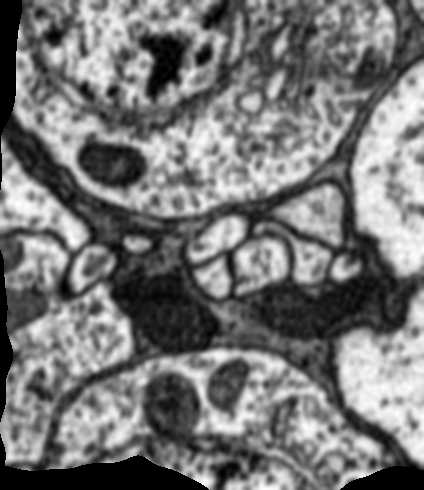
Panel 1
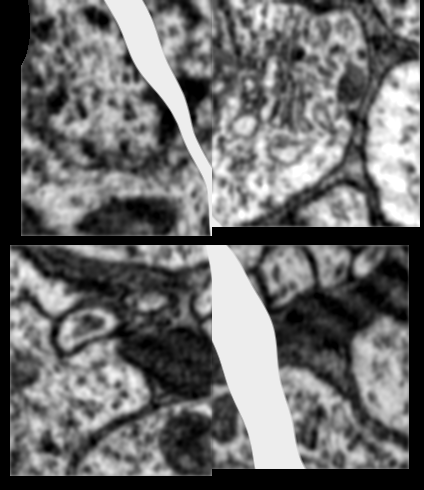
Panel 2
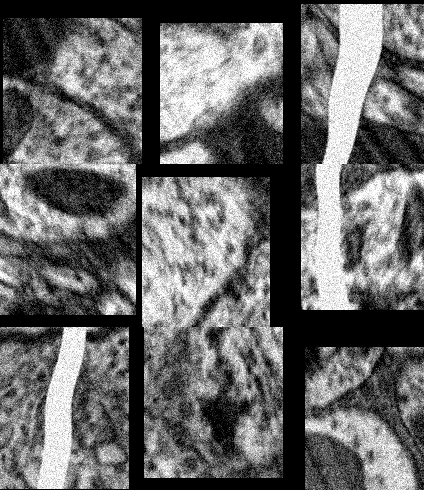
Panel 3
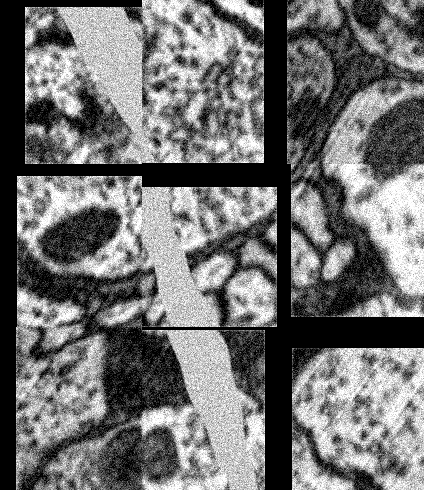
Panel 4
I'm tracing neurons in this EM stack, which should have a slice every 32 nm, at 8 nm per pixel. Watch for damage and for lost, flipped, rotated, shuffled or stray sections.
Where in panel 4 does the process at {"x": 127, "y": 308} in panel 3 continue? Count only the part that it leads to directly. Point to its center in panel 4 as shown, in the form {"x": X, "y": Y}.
{"x": 66, "y": 328}

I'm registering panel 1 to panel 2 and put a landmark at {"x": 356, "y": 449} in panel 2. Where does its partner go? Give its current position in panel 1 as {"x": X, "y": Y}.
{"x": 327, "y": 440}

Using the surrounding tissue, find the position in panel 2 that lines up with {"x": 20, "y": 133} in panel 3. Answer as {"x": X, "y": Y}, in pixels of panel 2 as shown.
{"x": 167, "y": 451}

